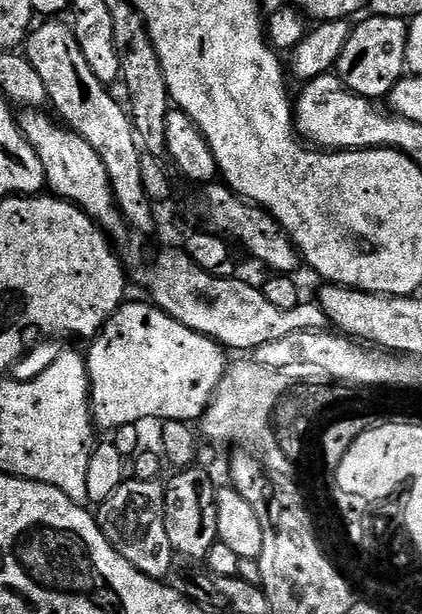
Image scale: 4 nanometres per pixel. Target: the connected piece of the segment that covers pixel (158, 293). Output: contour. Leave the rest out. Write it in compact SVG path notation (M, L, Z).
M183 249L162 252L156 263L141 269L140 279L148 290L147 298L155 306L174 317L174 321L182 321L182 325L216 340L229 352L252 353L257 347L270 341L290 337L290 333L322 331L329 326L326 313L320 308L319 302L302 301L294 309L285 311L274 309L274 305L266 301L259 286L251 287L250 284L243 283L240 277L214 277L198 269L198 265L194 265L188 252Z

